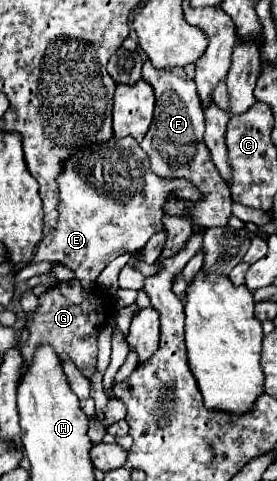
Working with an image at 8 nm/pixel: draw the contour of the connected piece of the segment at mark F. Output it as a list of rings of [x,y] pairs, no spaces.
[[[151,62],[143,64],[143,80],[153,86],[157,106],[155,106],[155,118],[149,126],[147,136],[141,142],[141,148],[147,152],[151,160],[151,170],[167,180],[173,178],[185,178],[189,180],[199,192],[201,200],[179,200],[179,202],[165,202],[163,212],[167,216],[187,216],[191,224],[199,230],[207,230],[213,226],[227,226],[227,220],[231,216],[231,192],[227,190],[227,182],[221,178],[219,170],[215,170],[215,164],[211,162],[211,154],[203,142],[205,132],[205,120],[203,120],[203,108],[201,100],[195,90],[195,82],[189,78],[181,78],[177,70],[155,70]]]

